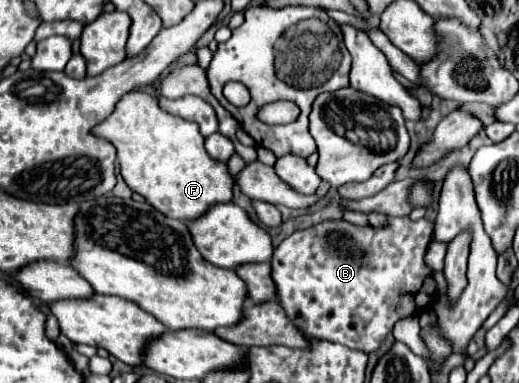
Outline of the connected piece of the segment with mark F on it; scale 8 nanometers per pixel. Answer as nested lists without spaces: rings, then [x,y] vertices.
[[[126,93],[116,105],[116,111],[94,127],[94,133],[108,139],[118,149],[120,173],[126,185],[166,217],[194,221],[212,205],[232,201],[234,177],[226,163],[208,155],[198,125],[164,113],[158,101],[148,93]]]

